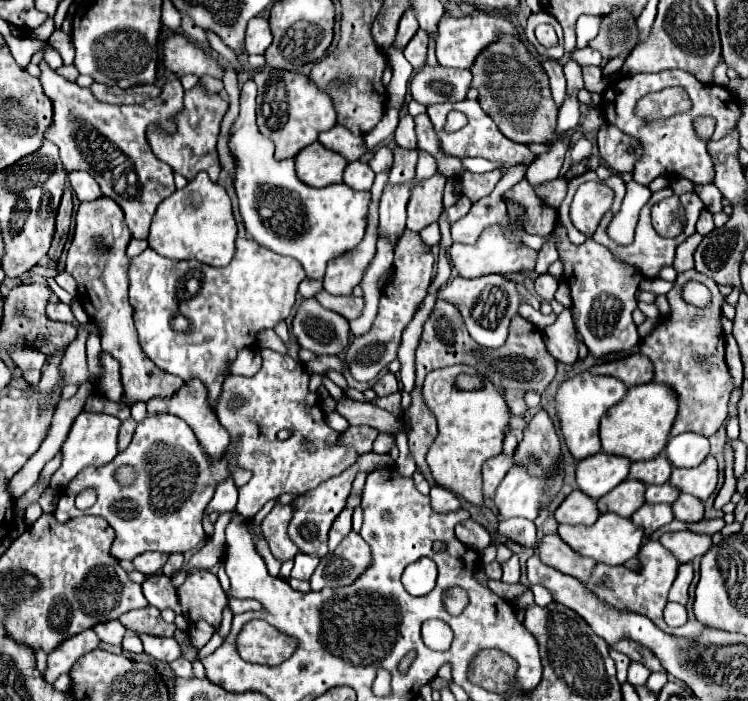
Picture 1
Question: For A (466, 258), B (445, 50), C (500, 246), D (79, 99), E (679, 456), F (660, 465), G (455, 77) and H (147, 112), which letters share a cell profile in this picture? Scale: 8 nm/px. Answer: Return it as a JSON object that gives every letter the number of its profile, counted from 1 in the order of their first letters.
{"A":1,"B":2,"C":1,"D":3,"E":4,"F":5,"G":6,"H":3}

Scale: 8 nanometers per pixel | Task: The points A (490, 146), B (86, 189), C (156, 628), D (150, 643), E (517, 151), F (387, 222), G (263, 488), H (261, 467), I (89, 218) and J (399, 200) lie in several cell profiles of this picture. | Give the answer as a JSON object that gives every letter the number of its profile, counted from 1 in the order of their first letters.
{"A":1,"B":2,"C":3,"D":4,"E":1,"F":5,"G":6,"H":6,"I":7,"J":5}

